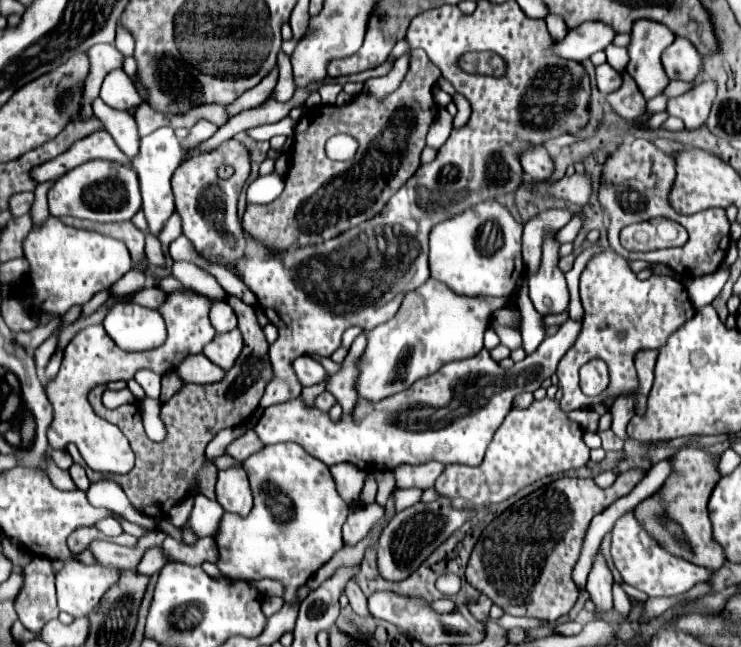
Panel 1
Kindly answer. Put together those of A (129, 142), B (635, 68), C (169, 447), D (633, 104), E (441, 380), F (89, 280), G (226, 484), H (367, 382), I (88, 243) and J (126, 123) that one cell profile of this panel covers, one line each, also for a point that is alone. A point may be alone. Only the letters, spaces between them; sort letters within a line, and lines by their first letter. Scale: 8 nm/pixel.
A J
B
C
D
E
F I
G
H

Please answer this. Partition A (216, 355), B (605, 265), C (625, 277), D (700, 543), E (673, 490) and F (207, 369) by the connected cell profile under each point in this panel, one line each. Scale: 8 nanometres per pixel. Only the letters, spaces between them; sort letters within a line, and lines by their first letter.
A
B C
D E
F

